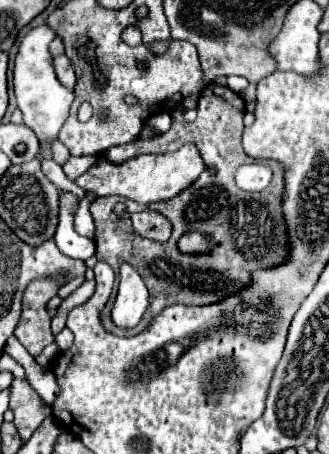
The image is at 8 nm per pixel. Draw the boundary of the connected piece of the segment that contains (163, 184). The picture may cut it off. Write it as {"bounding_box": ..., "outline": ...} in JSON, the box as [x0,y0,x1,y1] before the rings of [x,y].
{"bounding_box":[75,145,205,205],"outline":[[[183,145],[181,149],[173,153],[163,153],[163,155],[139,155],[123,163],[113,163],[107,157],[97,159],[95,165],[85,171],[75,179],[75,183],[85,189],[86,192],[97,193],[97,197],[107,197],[107,195],[121,195],[127,199],[133,199],[137,203],[149,205],[155,201],[167,201],[187,189],[205,169],[203,159],[197,151],[195,145]]]}

